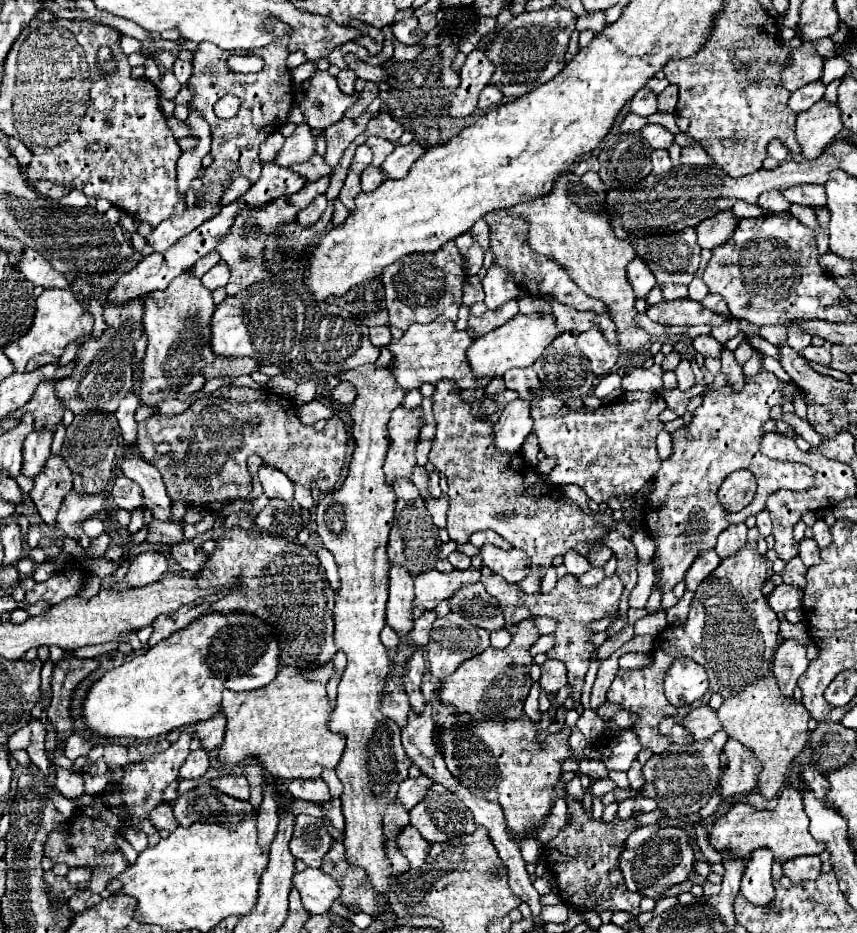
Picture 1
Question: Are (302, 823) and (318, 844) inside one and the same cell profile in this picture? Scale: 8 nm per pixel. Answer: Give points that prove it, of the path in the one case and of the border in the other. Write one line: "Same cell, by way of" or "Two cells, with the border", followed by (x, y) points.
Same cell, by way of (305, 836)

